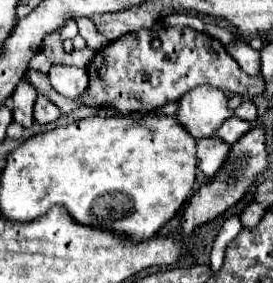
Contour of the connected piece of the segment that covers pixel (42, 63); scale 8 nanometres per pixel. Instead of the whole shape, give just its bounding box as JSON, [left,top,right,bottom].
[29,52,51,74]

